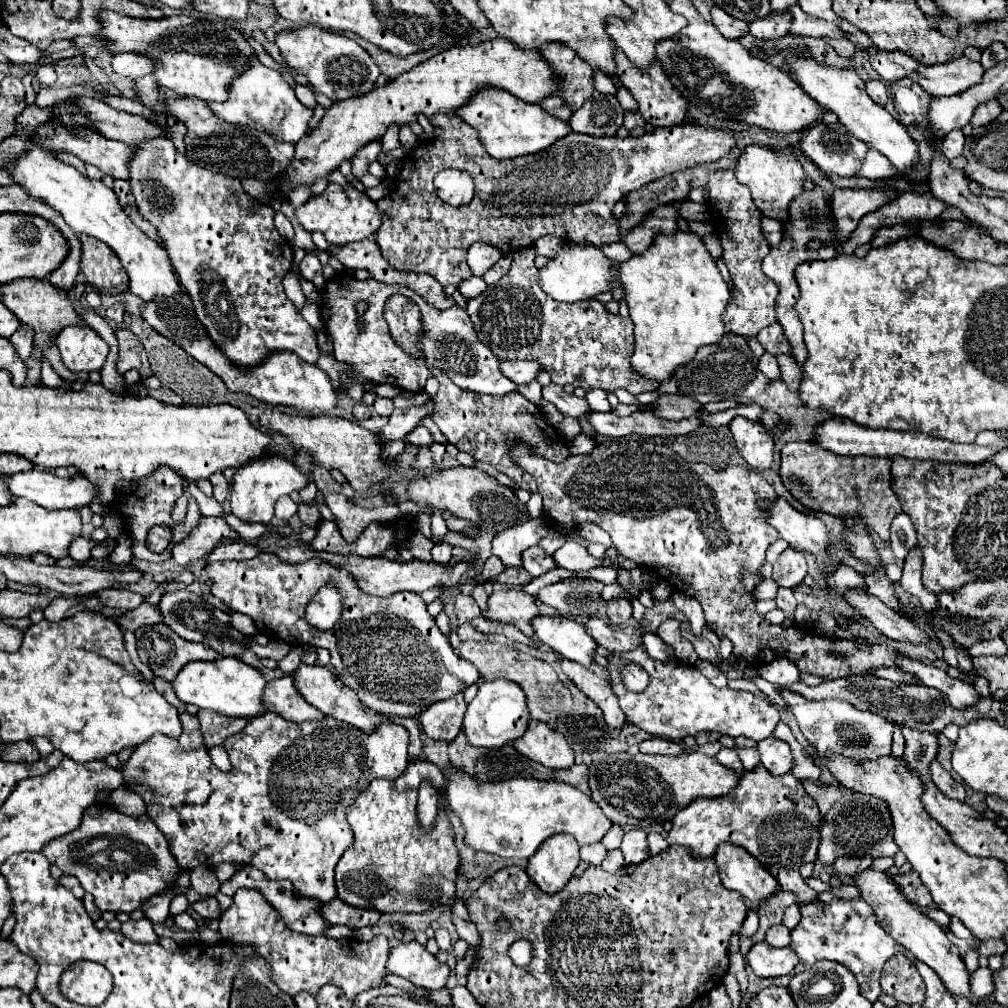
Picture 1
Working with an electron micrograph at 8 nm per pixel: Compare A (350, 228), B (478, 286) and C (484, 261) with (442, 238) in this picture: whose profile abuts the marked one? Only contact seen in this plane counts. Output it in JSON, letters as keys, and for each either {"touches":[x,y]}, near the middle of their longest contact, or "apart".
{"A":{"touches":[382,214]},"B":{"touches":[463,280]},"C":{"touches":[479,242]}}

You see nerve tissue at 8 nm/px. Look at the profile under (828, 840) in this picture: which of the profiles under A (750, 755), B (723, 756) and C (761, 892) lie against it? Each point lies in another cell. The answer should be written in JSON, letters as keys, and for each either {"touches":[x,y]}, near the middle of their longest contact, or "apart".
{"A":"apart","B":"apart","C":"apart"}

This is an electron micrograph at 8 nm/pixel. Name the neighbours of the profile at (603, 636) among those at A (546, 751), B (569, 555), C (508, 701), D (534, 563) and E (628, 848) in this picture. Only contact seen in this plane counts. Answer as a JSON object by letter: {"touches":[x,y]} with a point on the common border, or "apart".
{"A":"apart","B":"apart","C":"apart","D":"apart","E":"apart"}

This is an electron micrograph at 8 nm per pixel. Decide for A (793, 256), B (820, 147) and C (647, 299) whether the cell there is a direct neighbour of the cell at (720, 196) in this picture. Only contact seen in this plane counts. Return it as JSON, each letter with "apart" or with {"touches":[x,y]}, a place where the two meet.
{"A":{"touches":[771,281]},"B":"apart","C":{"touches":[723,311]}}

